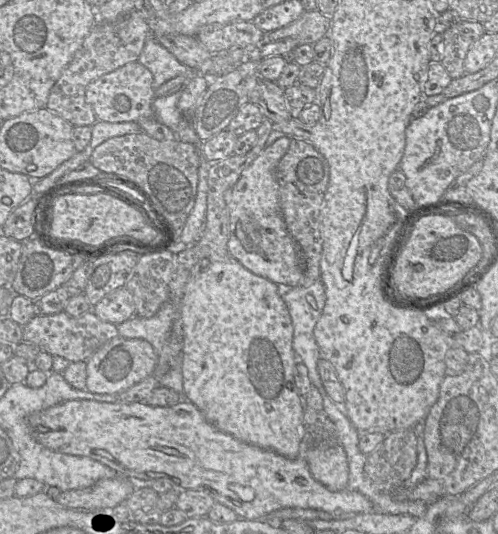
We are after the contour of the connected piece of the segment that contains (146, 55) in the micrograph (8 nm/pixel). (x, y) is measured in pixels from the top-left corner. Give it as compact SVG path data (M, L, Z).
M150 35L137 60L153 75L153 89L156 90L167 81L193 71L182 64L160 42Z

